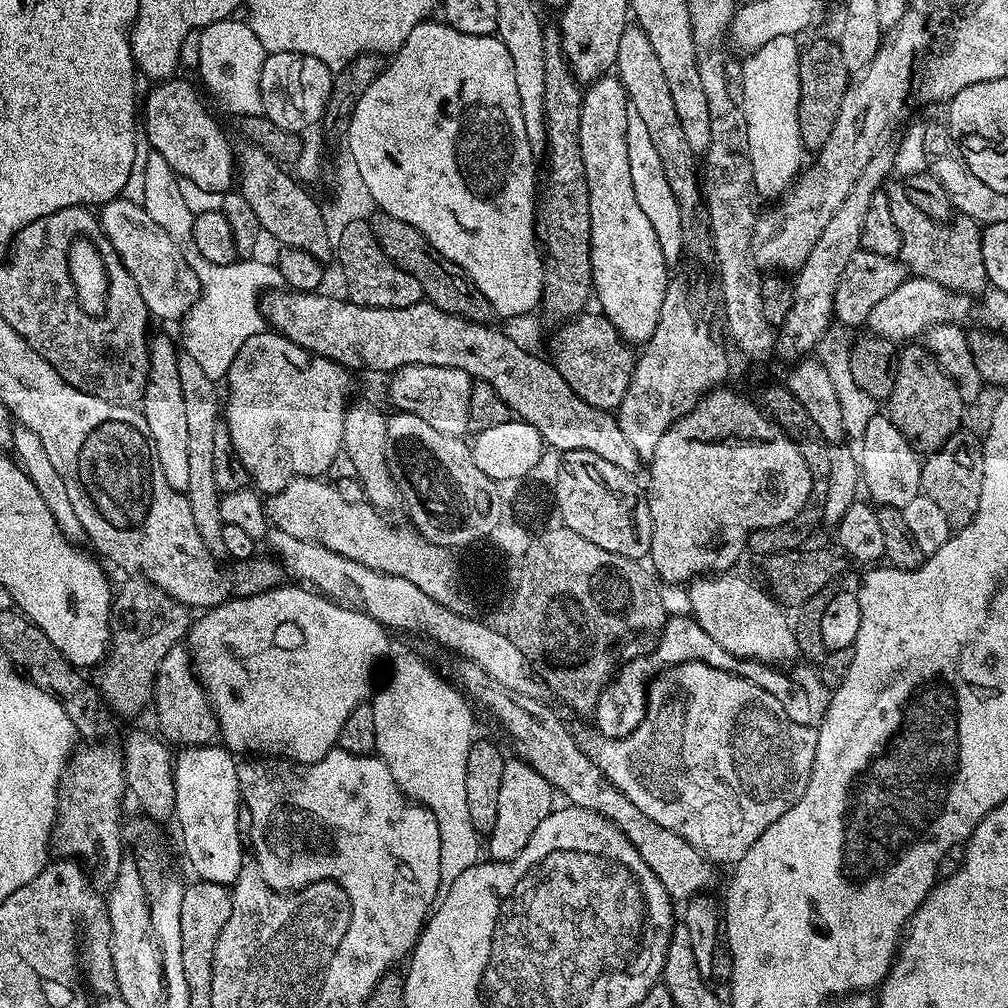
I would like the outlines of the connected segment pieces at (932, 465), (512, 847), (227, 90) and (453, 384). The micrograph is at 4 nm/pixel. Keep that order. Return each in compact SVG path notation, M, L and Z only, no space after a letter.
M955 432L936 452L927 453L920 466L920 490L946 514L946 522L953 530L970 526L974 514L978 514L978 502L982 498L982 458L984 449L981 437L972 432Z
M523 758L505 759L502 770L502 790L498 793L498 822L494 822L494 830L487 833L486 852L492 860L512 860L530 842L530 834L538 830L538 822L546 818L554 810L552 804L554 789L552 785L534 770Z
M240 18L219 20L199 33L196 60L200 63L200 76L205 86L212 92L220 92L237 118L258 116L263 113L260 79L267 52L247 21L236 19Z
M415 364L397 368L391 373L390 380L392 385L388 388L388 396L392 399L393 409L418 414L422 422L430 422L430 426L434 426L434 430L442 434L463 437L464 431L469 431L473 377L457 368Z

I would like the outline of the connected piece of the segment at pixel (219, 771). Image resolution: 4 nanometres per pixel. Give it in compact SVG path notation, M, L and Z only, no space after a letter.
M203 744L201 748L181 747L174 756L174 798L176 799L175 823L180 823L180 840L184 843L184 856L199 879L235 884L242 866L246 863L245 845L238 838L238 810L242 805L238 782L238 760L227 747L216 748Z

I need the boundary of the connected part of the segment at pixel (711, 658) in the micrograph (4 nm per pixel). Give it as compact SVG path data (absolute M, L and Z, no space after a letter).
M691 615L668 616L664 621L664 630L658 637L656 647L660 650L660 656L664 656L664 660L676 660L679 664L702 662L706 666L714 666L732 672L738 678L746 678L750 682L762 686L762 690L774 694L774 698L778 702L782 702L782 710L786 710L786 714L791 720L806 725L813 723L812 700L808 697L806 689L799 688L784 673L787 671L771 664L763 664L757 660L743 660L734 654L730 654L730 650L722 650L722 646L718 646L718 642L714 642L714 638L710 638L710 634L706 634L706 630L702 630L702 626L698 626Z

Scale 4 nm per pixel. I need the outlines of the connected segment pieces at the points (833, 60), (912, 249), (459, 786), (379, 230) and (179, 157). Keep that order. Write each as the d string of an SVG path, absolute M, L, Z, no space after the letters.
M835 39L816 40L808 45L805 43L800 49L798 79L798 134L805 149L815 154L822 146L826 146L826 138L830 138L834 122L838 122L838 110L842 110L842 98L850 83L850 73L846 62L842 62L839 43Z
M889 183L886 191L890 202L890 215L898 225L902 238L899 259L912 276L921 276L938 282L952 292L980 294L989 287L986 265L982 262L982 228L968 216L957 215L951 222L926 218L906 194L904 184Z
M404 652L393 658L392 677L388 685L381 692L379 689L371 701L376 752L386 762L390 774L394 774L394 782L398 782L405 796L429 808L438 822L441 893L448 892L450 886L454 886L454 878L470 870L470 866L477 864L482 856L482 836L474 830L474 822L470 822L470 810L466 807L466 754L470 754L474 739L472 712L468 709L469 701L449 684L440 680L439 674L426 661L419 660L412 652Z
M377 211L375 215L376 217L371 217L370 223L378 246L382 246L382 254L386 254L390 262L406 270L410 278L417 280L418 286L422 286L427 303L438 306L438 310L446 310L446 314L454 314L467 320L488 322L493 319L492 307L490 302L486 302L482 290L474 286L472 279L459 266L440 256L438 250L430 246L430 242L418 229L382 211Z
M181 78L161 80L153 83L148 88L142 100L142 132L147 137L151 151L161 156L170 167L176 171L175 175L182 179L189 179L195 185L202 186L205 190L225 193L233 187L238 176L238 165L236 163L236 152L234 144L228 141L226 133L220 129L220 124L208 113L206 105L200 101L196 88L187 84Z

